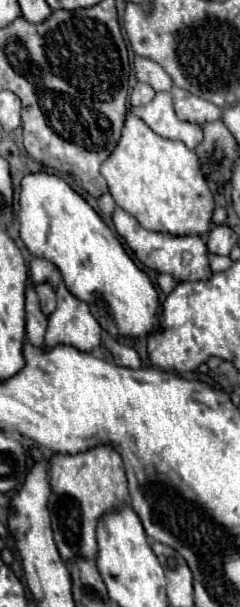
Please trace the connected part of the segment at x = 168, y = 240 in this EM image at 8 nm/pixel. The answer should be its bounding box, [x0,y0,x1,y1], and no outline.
[114,209,212,281]

